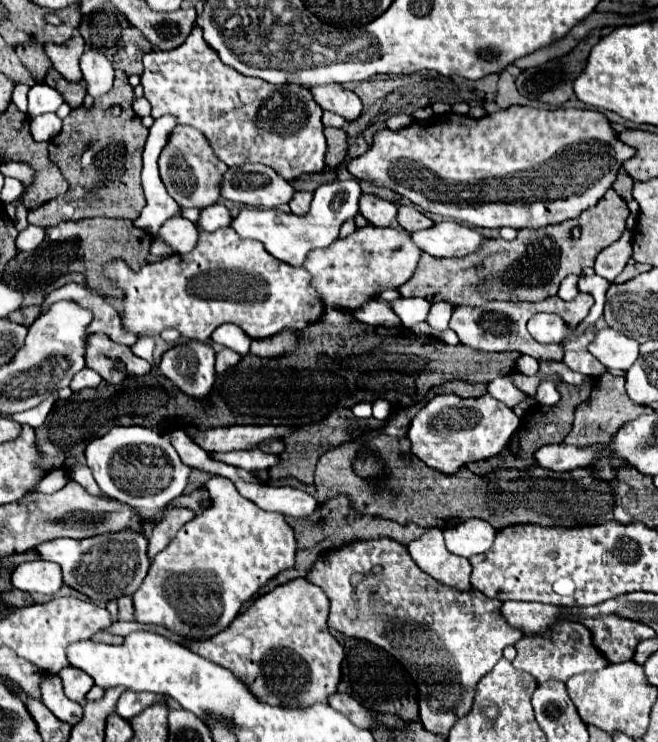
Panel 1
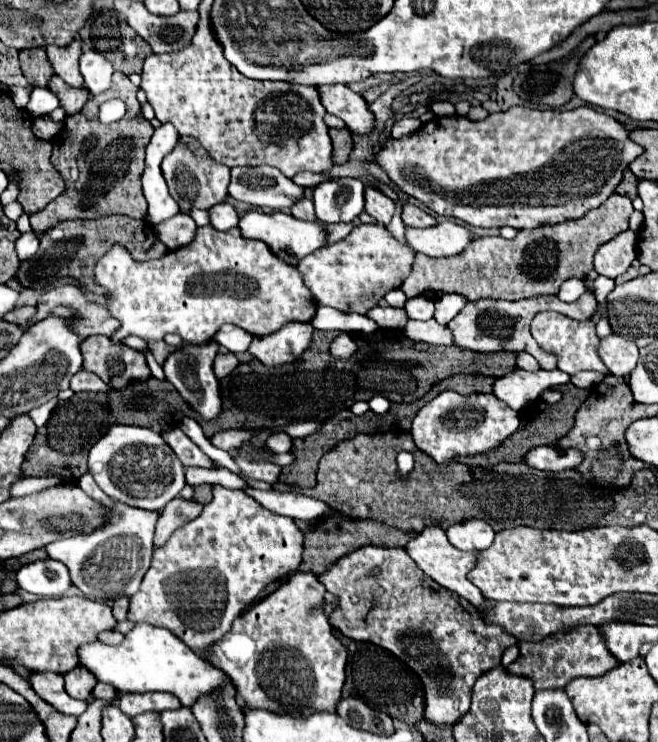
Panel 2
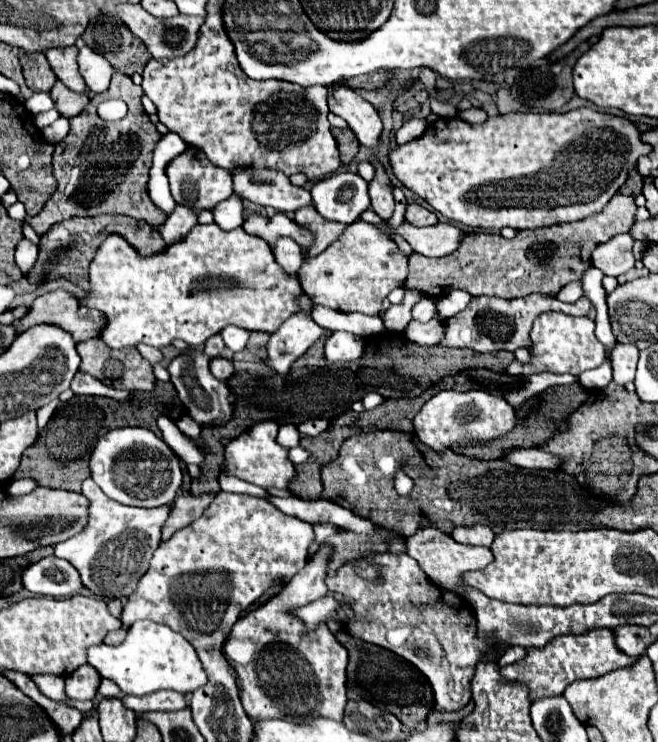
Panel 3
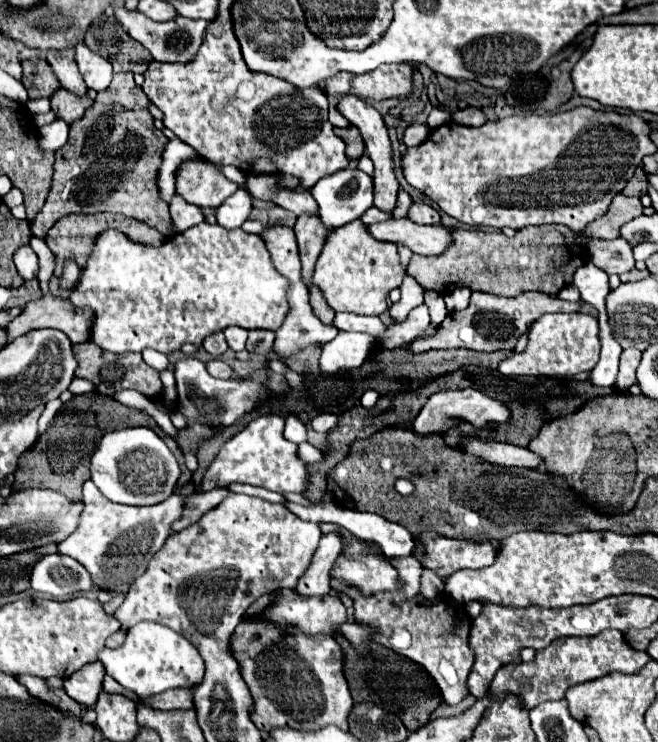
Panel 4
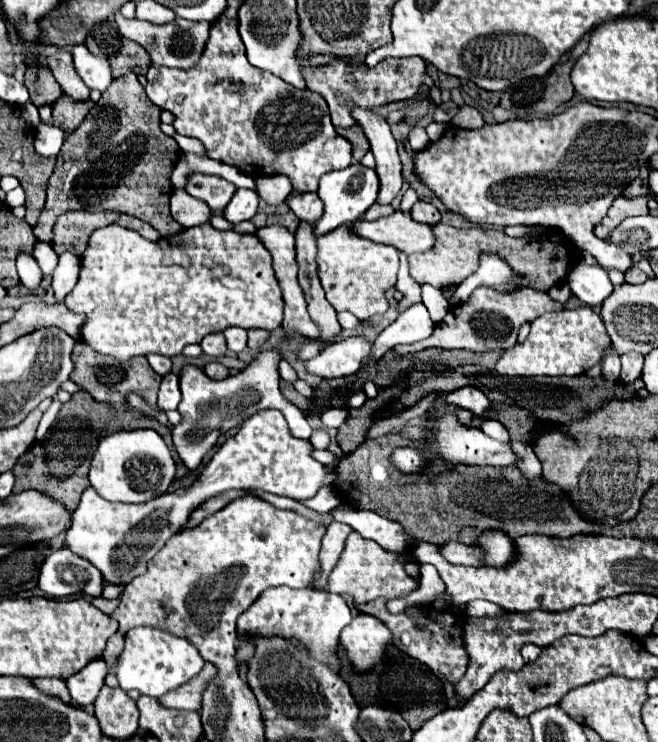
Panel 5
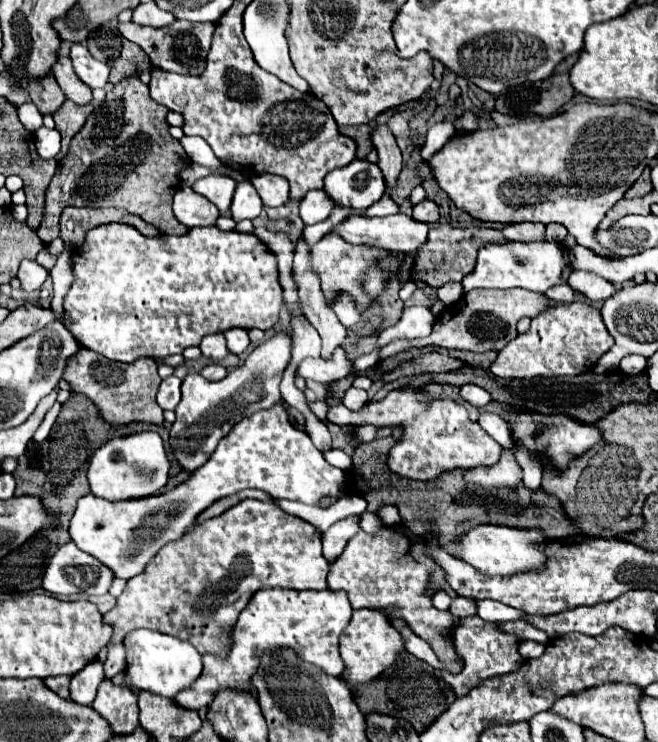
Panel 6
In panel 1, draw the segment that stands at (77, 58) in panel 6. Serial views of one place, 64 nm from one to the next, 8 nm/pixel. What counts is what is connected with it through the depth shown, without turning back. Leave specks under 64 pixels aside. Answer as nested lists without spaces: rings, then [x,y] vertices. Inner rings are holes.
[[[86,50],[80,58],[80,68],[82,68],[90,96],[98,98],[112,88],[114,68],[104,54],[100,54],[96,50]]]

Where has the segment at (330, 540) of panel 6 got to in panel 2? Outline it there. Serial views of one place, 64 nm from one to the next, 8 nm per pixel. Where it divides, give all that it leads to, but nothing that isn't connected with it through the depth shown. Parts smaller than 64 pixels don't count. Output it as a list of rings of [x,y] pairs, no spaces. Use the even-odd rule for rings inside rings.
[[[296,572],[286,584],[276,592],[268,594],[262,602],[240,614],[232,630],[210,648],[208,660],[220,666],[234,682],[244,706],[266,708],[278,714],[308,716],[318,710],[336,712],[340,692],[344,686],[344,668],[348,652],[332,636],[328,616],[324,610],[320,614],[310,614],[312,608],[324,602],[326,588],[310,572]],[[238,636],[254,640],[254,654],[242,664],[238,660]],[[302,658],[302,660],[300,660]],[[292,694],[292,710],[290,706]]]

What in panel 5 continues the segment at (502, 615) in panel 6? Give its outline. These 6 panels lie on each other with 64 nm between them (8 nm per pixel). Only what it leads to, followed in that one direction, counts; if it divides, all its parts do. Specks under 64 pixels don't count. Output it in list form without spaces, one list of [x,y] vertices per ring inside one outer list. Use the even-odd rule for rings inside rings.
[[[474,600],[467,604],[465,604],[466,608],[466,614],[469,617],[475,617],[475,618],[483,618],[483,617],[496,617],[501,616],[502,614],[506,613],[506,611],[492,603],[488,602],[486,600]]]

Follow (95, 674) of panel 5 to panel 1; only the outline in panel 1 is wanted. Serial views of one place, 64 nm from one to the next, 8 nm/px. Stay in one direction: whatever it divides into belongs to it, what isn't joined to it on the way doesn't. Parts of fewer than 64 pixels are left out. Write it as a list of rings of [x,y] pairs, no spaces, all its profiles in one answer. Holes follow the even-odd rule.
[[[66,666],[66,670],[60,670],[60,680],[64,686],[64,694],[74,700],[74,702],[84,702],[84,696],[88,694],[88,690],[94,686],[92,678],[88,678],[88,674],[84,674],[82,670],[76,670],[72,666]]]

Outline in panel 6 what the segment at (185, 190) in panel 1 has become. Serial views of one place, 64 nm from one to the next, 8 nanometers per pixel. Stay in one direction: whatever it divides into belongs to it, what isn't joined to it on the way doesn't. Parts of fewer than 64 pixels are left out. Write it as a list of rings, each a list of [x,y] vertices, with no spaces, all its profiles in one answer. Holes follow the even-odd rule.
[[[210,174],[206,178],[200,178],[192,186],[192,190],[196,190],[196,194],[208,198],[220,210],[220,216],[228,216],[230,214],[234,188],[236,188],[236,182],[232,178],[218,176],[218,174]]]

